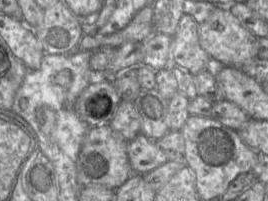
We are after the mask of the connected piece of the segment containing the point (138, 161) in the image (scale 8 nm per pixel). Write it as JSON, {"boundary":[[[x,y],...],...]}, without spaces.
{"boundary":[[[139,133],[127,144],[127,155],[132,172],[145,174],[167,161],[155,141]]]}

